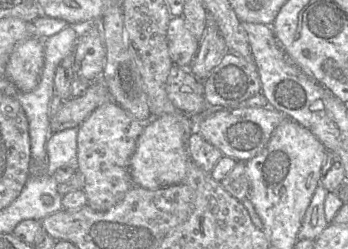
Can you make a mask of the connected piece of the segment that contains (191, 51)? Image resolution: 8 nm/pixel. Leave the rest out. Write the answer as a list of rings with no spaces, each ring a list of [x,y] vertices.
[[[183,16],[171,17],[167,30],[169,55],[175,65],[187,68],[195,58],[200,41],[186,27]]]

